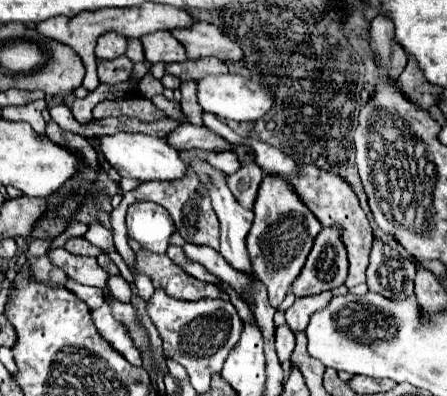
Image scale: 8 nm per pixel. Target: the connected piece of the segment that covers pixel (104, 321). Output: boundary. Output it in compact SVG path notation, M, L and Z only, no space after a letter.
M105 303L101 309L93 311L91 317L93 317L93 323L95 323L97 331L103 335L105 341L109 341L109 345L111 345L115 351L119 351L119 353L121 353L131 365L135 365L135 367L141 367L141 365L143 365L143 359L141 359L141 355L137 353L137 349L133 347L133 341L129 339L125 327L113 319L109 303Z

